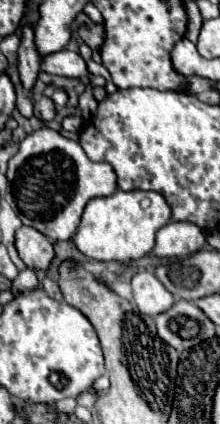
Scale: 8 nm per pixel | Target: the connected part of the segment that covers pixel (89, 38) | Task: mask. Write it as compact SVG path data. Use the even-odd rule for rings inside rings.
M80 25L80 29L78 29L78 35L82 37L82 41L84 41L86 45L90 45L90 47L92 47L92 59L94 59L94 61L97 63L101 63L102 60L100 56L100 47L102 47L102 43L104 43L105 39L104 25Z

